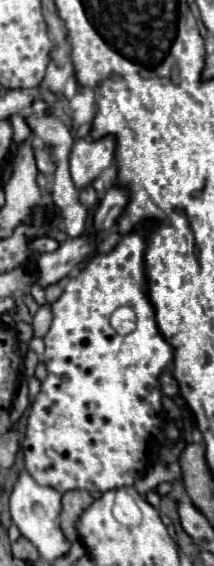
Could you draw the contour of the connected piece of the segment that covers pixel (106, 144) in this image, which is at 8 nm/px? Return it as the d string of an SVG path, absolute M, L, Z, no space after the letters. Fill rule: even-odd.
M102 137L98 141L76 139L70 153L70 175L76 191L90 185L106 167L114 163L114 149L116 143L112 137Z

